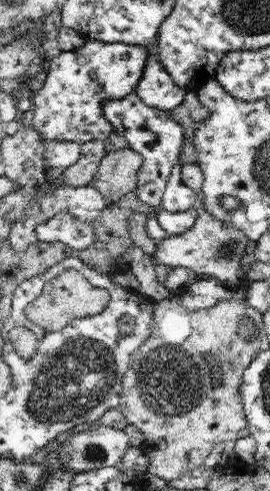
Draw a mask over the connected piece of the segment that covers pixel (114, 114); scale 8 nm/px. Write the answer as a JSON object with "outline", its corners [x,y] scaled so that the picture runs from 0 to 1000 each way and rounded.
{"outline":[[[493,189],[463,208],[404,208],[389,220],[393,240],[422,257],[422,269],[474,285],[474,299],[526,322],[507,356],[504,397],[544,420],[589,426],[615,371],[637,342],[667,330],[663,312],[678,291],[678,263],[619,238],[619,226],[544,216],[507,191]]]}

